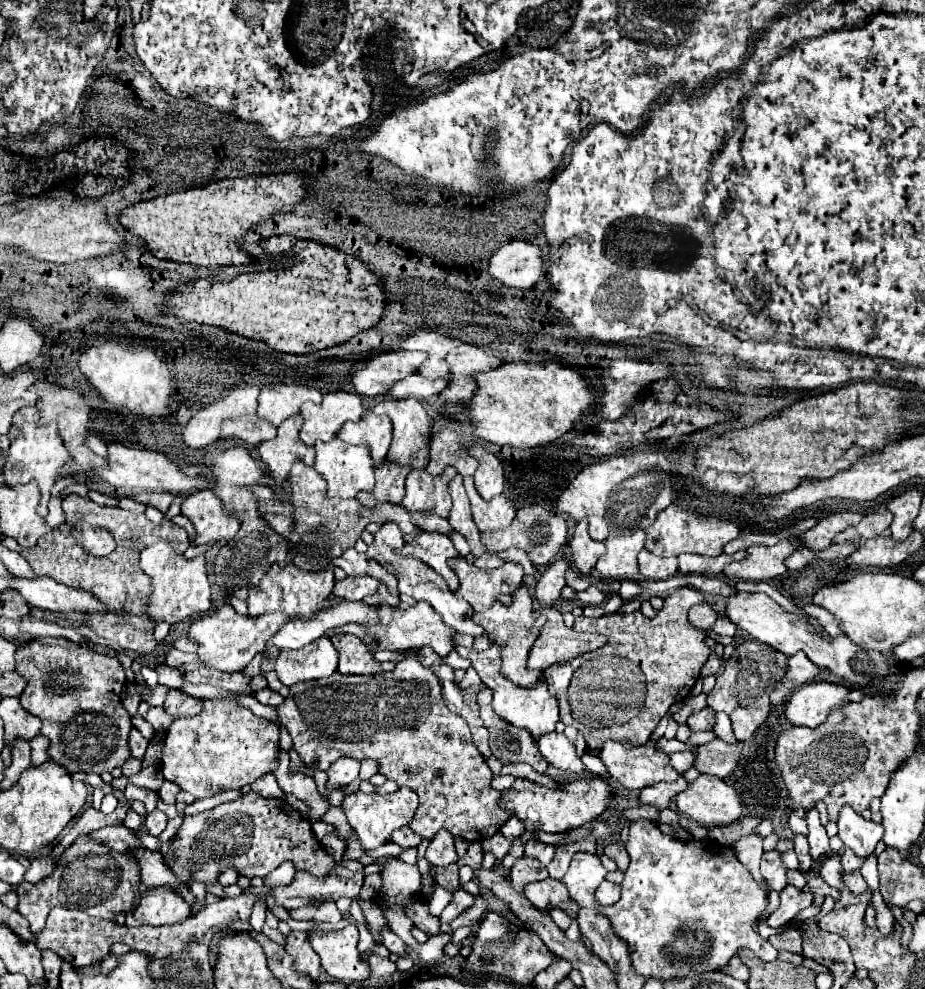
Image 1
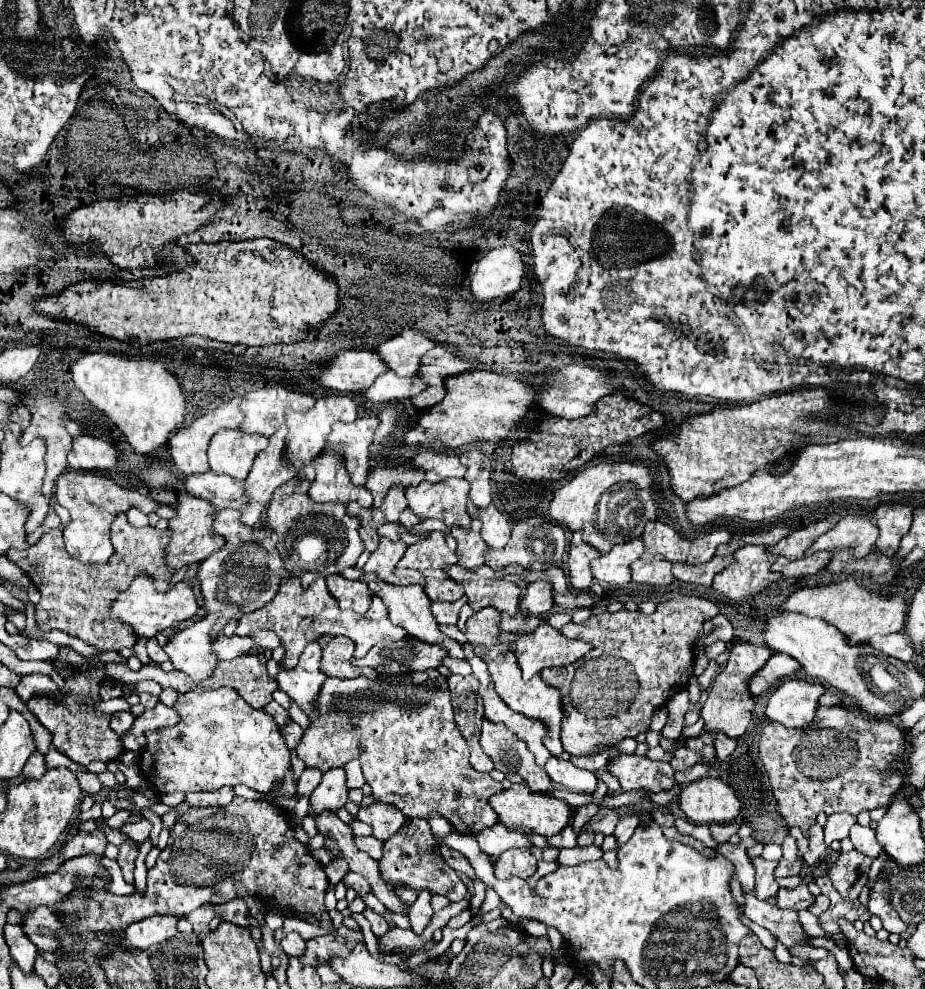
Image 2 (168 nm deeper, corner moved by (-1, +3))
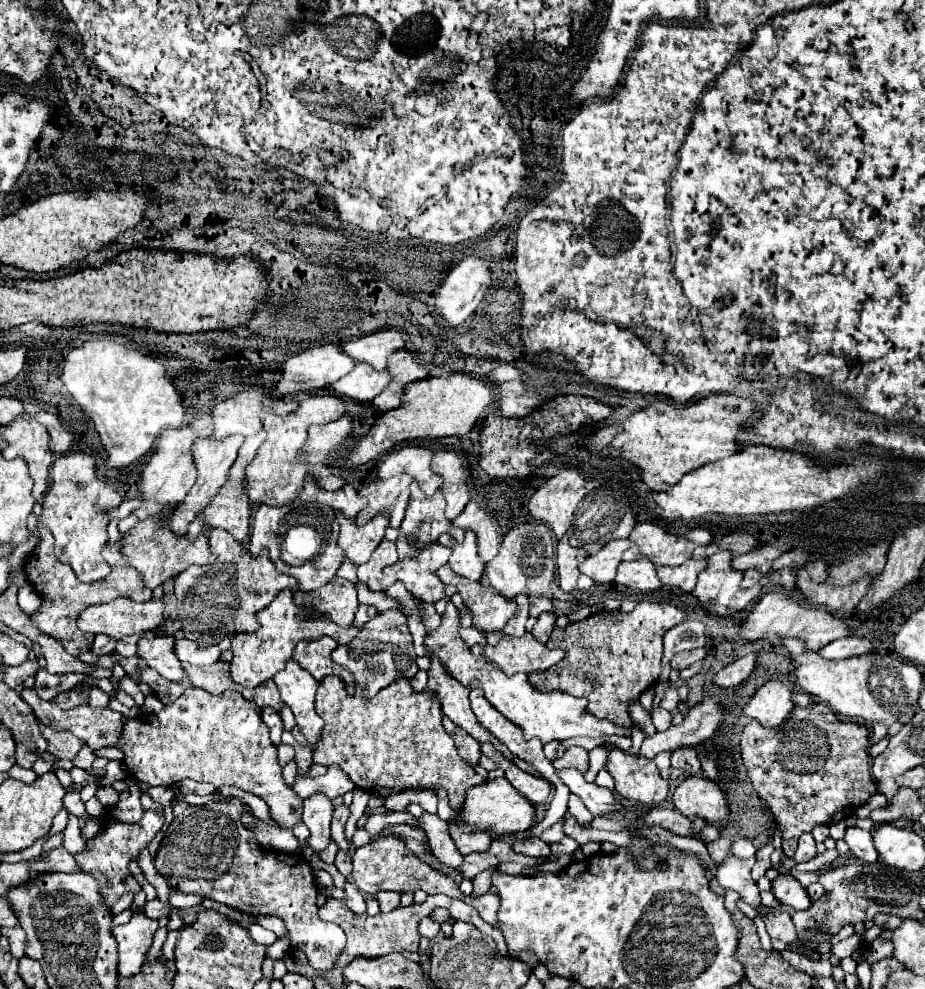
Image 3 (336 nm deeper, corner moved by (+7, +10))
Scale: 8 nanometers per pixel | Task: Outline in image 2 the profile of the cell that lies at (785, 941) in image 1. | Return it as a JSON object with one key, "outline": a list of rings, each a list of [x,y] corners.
{"outline":[[[795,945],[791,949],[791,955],[793,957],[799,957],[799,959],[805,959],[805,961],[819,961],[819,959],[825,959],[829,955],[827,949],[821,949],[821,947],[807,947],[807,945]]]}

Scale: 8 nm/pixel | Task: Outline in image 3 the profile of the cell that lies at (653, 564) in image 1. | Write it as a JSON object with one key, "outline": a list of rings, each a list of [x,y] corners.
{"outline":[[[647,558],[621,562],[617,568],[615,582],[635,588],[635,590],[643,590],[643,592],[661,588],[661,580],[657,578],[657,566],[653,562],[649,562]]]}

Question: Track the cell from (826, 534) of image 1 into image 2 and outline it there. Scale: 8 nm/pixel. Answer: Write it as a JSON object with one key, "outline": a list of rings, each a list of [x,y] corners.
{"outline":[[[831,517],[831,519],[825,519],[825,521],[817,521],[809,527],[803,527],[803,529],[797,529],[793,533],[789,533],[787,537],[783,537],[777,545],[769,547],[769,553],[773,555],[783,555],[787,559],[799,559],[803,557],[805,549],[817,539],[821,537],[823,533],[827,533],[831,527],[835,527],[835,523],[839,521],[839,517]]]}

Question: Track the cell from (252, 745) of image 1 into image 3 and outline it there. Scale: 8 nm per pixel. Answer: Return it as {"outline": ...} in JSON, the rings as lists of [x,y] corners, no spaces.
{"outline":[[[187,688],[173,704],[167,704],[159,714],[143,714],[139,718],[133,718],[133,720],[127,720],[125,722],[125,730],[123,730],[123,736],[121,736],[121,742],[117,742],[115,746],[121,746],[125,758],[123,758],[123,764],[127,768],[127,772],[139,780],[139,782],[145,782],[149,786],[173,786],[175,782],[179,780],[185,780],[185,778],[191,778],[191,780],[197,780],[197,782],[211,782],[213,786],[223,786],[223,784],[231,784],[231,786],[237,786],[241,790],[247,790],[259,798],[263,798],[271,810],[271,818],[281,826],[281,828],[293,828],[293,824],[297,824],[301,820],[301,810],[303,810],[303,800],[285,784],[283,776],[281,776],[281,764],[277,760],[277,746],[271,742],[269,738],[269,728],[265,726],[265,722],[261,720],[261,714],[259,714],[259,708],[253,706],[253,702],[245,700],[237,690],[225,690],[223,694],[211,694],[203,688]]]}

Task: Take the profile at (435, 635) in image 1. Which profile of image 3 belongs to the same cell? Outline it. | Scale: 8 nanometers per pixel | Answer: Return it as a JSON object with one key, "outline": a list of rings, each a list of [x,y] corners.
{"outline":[[[289,588],[281,590],[267,608],[259,610],[255,614],[255,620],[261,624],[257,632],[251,632],[251,634],[239,632],[231,638],[231,650],[235,654],[231,660],[231,674],[233,674],[233,680],[239,682],[241,686],[257,686],[273,678],[277,672],[281,672],[285,668],[285,662],[291,658],[299,640],[331,636],[339,644],[349,644],[361,632],[361,628],[357,626],[343,628],[335,624],[331,618],[325,618],[325,614],[317,618],[317,612],[309,606],[295,606],[293,592]]]}

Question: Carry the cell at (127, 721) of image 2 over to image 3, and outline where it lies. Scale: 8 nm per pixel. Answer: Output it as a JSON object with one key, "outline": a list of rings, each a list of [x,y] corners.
{"outline":[[[93,688],[93,690],[91,690],[91,696],[89,696],[89,704],[91,704],[91,706],[105,708],[105,706],[109,706],[109,696],[107,696],[101,688]]]}

